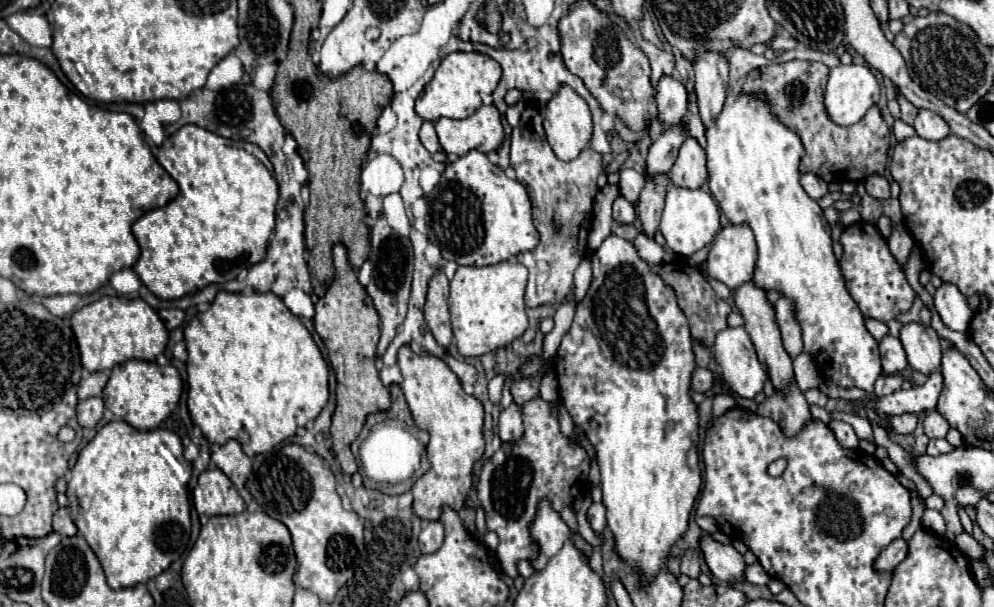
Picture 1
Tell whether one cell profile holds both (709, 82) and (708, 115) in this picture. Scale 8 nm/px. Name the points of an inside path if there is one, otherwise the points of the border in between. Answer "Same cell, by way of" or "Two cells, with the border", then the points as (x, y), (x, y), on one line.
Same cell, by way of (707, 114)

